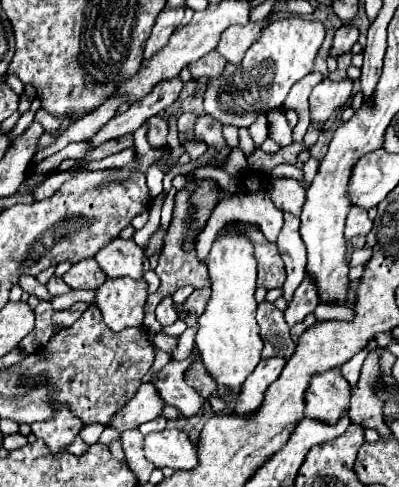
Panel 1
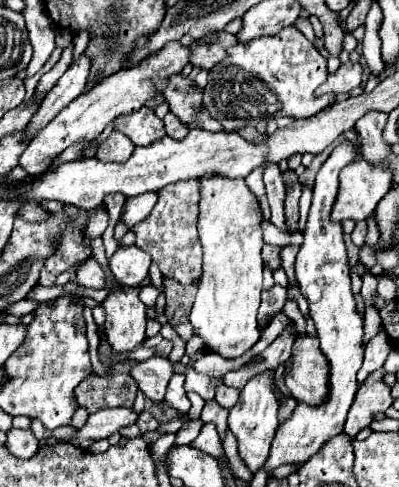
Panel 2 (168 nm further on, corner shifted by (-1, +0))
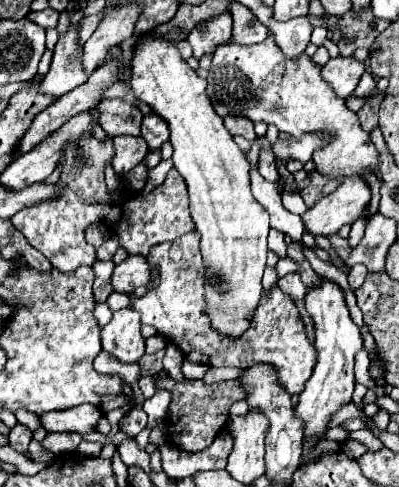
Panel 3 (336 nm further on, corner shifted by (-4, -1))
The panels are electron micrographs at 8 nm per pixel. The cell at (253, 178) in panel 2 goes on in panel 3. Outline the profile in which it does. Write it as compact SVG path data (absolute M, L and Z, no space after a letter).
M270 230L270 236L268 236L268 248L274 250L280 258L286 256L286 242L284 242L284 234L278 232L278 230Z

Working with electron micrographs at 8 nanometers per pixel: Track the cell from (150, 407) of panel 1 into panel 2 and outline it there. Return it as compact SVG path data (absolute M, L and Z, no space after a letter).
M113 407L103 409L93 415L89 415L83 429L79 429L77 437L71 441L73 445L79 445L81 449L87 449L93 441L107 439L113 433L119 433L123 427L135 425L139 419L139 413L133 407Z

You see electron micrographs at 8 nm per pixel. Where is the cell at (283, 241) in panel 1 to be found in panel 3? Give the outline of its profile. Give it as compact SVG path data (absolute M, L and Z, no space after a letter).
M264 148L264 152L260 152L260 166L258 166L258 172L264 176L264 180L276 184L280 174L276 170L276 162L274 162L274 156L272 156L272 148Z

